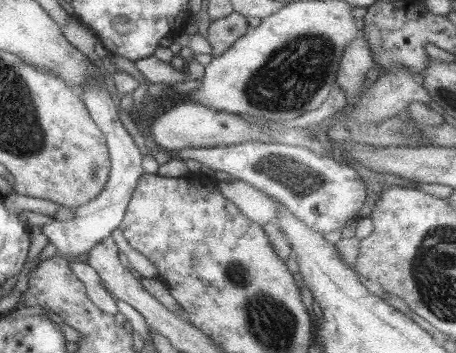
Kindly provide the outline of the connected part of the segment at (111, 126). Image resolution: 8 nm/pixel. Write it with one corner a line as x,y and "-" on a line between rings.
92,80
84,87
80,87
79,94
84,101
88,113
96,122
96,125
103,131
106,137
106,145
111,159
111,170
109,180
101,191
101,194
84,206
73,209
74,218
65,221
54,219
52,223
41,227
49,242
55,245
59,254
68,257
78,257
86,253
95,243
100,243
105,237
114,233
124,219
127,205
131,200
138,178
144,173
142,169
142,154
134,139
118,118
117,104
112,100
108,90
98,82

